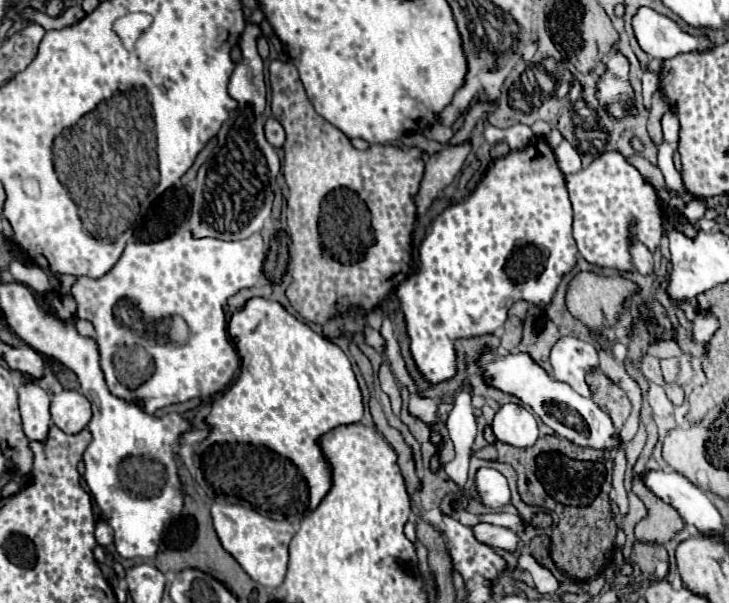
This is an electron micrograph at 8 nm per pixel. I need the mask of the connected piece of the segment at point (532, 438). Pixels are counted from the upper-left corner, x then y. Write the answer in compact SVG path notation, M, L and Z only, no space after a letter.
M519 404L501 406L495 414L491 428L499 442L505 442L517 448L529 448L539 438L535 416Z

